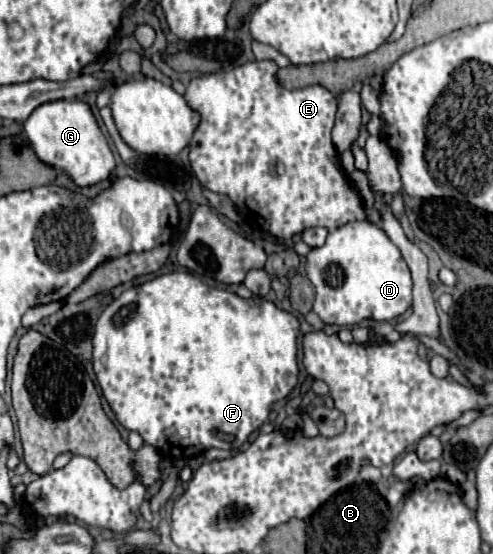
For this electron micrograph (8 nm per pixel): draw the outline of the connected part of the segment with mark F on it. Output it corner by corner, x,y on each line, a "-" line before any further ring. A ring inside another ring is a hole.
175,271
175,273
159,275
159,277
143,283
143,285
139,285
139,287
131,287
131,289
123,291
121,297
117,297
101,313
101,317
95,325
95,335
93,335
93,367
95,367
97,381
103,389
105,399
109,401
111,409
117,415
117,421
125,429
137,431
143,437
143,441
149,443
149,445
155,445
159,452
165,455
163,457
189,459
193,455
199,455
199,453
207,451
209,447
238,450
247,441
247,437
269,419
271,403
275,403
277,399
287,397
291,393
291,389
297,385
297,335
299,335
297,319
291,313
287,313
283,309
277,309
271,301
267,301
263,297
241,299
239,295
235,295
231,291
201,283
191,273

